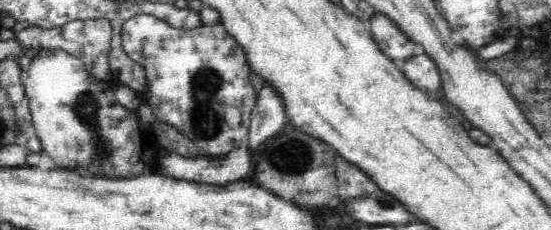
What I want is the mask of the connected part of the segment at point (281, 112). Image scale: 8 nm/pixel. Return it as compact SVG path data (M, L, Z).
M265 82L257 92L253 103L252 118L248 131L249 147L255 151L266 139L273 137L288 127L287 108L281 89L275 84Z

